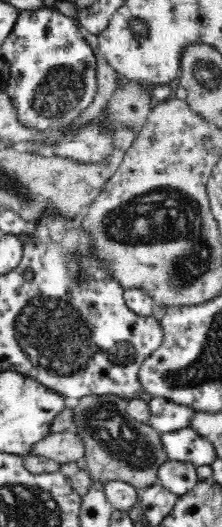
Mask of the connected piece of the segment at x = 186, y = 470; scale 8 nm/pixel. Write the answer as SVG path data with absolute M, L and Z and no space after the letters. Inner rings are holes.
M168 460L160 466L158 476L158 484L179 497L192 490L199 481L195 466L188 462Z

